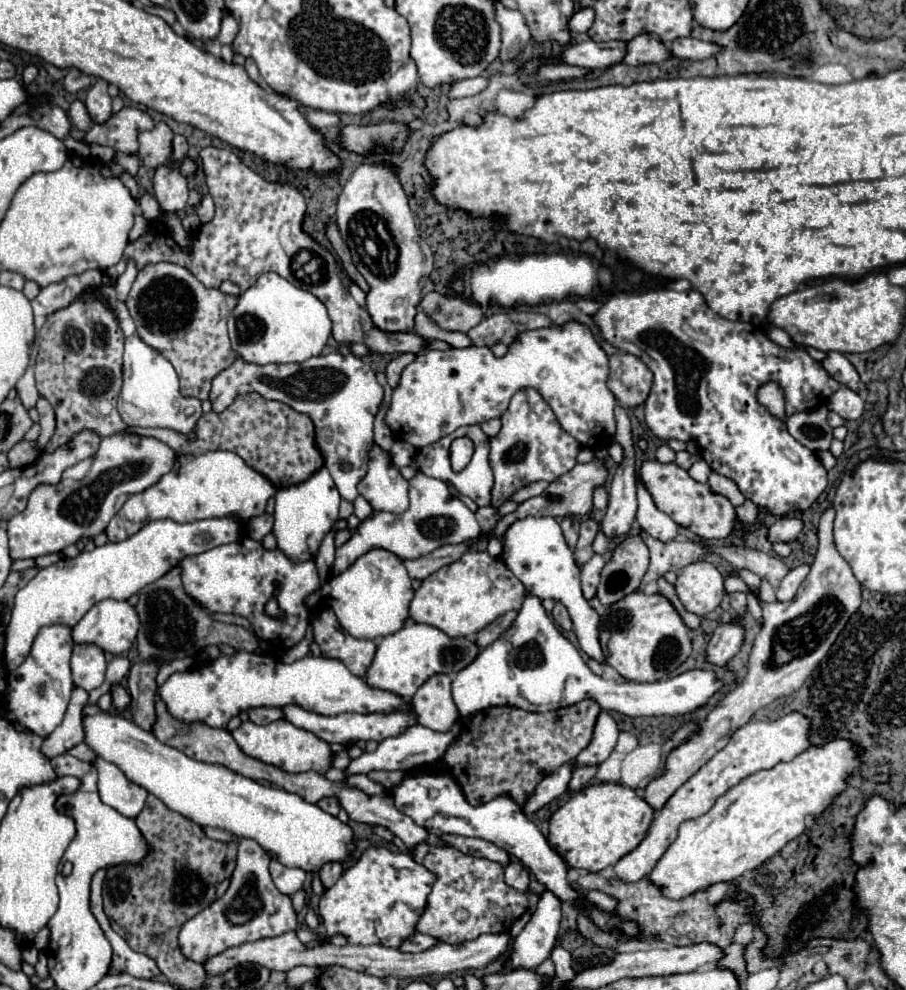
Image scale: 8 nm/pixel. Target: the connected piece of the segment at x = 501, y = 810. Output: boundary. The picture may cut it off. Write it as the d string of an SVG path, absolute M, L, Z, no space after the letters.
M434 772L408 774L408 778L404 778L400 786L394 786L390 794L394 798L396 808L406 816L410 816L418 826L426 830L438 830L444 834L474 836L492 842L504 848L514 858L518 858L538 878L538 882L542 882L548 890L552 890L562 902L582 908L580 894L566 880L568 866L564 858L550 846L548 838L524 816L522 808L516 802L512 802L508 794L502 794L500 798L494 798L486 804L472 806L464 798L464 792L460 790L456 778L448 778L448 774L434 774Z

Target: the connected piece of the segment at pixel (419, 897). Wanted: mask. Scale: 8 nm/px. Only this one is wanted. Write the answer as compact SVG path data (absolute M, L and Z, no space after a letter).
M368 848L360 856L360 860L354 866L350 866L340 876L340 880L332 888L324 890L324 894L320 896L318 910L328 936L342 934L350 944L380 944L388 948L398 948L406 938L410 938L416 932L416 920L422 916L426 908L426 898L432 890L434 880L436 876L406 852L400 854L390 852L388 848Z

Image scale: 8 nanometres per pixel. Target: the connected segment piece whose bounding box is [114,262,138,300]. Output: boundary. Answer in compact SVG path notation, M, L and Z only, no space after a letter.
M128 262L124 274L120 274L120 278L116 278L116 282L114 282L118 300L126 300L126 298L128 298L128 292L130 292L130 288L132 288L134 280L136 280L136 274L138 274L136 264L134 264L134 262Z

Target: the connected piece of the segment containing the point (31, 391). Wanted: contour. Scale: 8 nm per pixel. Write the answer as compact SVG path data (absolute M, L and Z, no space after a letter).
M32 356L32 360L30 360L30 366L28 366L26 374L18 380L16 392L18 392L18 398L22 400L22 404L24 404L26 410L36 406L38 390L36 390L36 382L34 382L34 356Z

